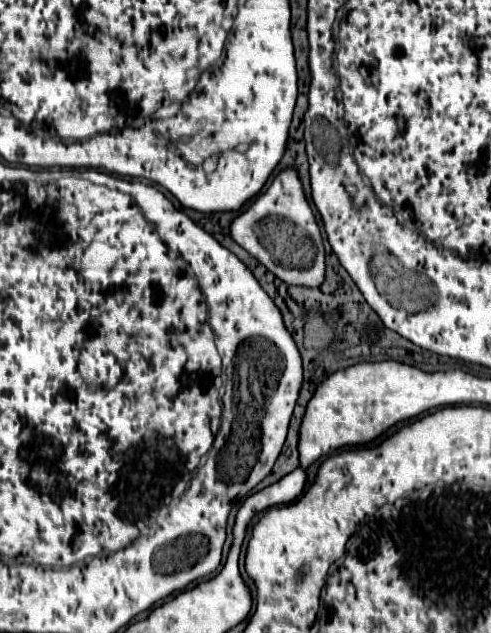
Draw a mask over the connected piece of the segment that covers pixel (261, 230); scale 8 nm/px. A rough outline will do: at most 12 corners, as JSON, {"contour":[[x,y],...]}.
{"contour":[[294,169],[234,241],[290,285],[320,287],[324,245]]}

